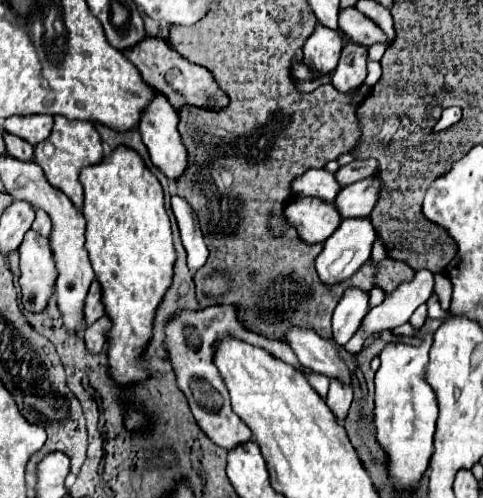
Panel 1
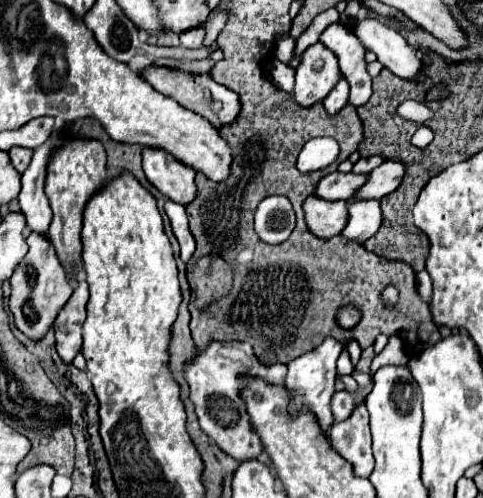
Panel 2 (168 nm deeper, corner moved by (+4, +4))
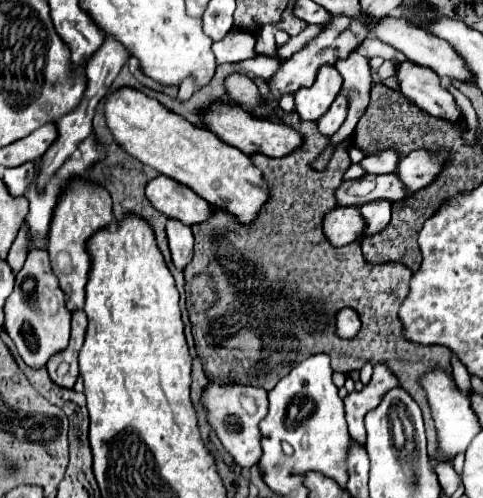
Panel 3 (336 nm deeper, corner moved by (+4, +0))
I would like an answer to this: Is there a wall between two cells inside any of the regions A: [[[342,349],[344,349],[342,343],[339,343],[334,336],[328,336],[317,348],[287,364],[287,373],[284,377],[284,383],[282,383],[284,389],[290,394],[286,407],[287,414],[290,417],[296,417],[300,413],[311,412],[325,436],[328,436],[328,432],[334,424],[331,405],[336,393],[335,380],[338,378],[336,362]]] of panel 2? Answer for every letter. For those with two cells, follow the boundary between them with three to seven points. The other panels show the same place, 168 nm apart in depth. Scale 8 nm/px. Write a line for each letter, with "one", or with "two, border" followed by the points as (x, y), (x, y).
A: one

